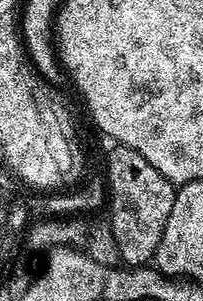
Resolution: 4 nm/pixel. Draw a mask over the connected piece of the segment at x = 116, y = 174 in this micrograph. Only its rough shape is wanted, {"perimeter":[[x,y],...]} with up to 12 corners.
{"perimeter":[[111,147],[108,221],[126,266],[146,266],[175,185],[136,150]]}

